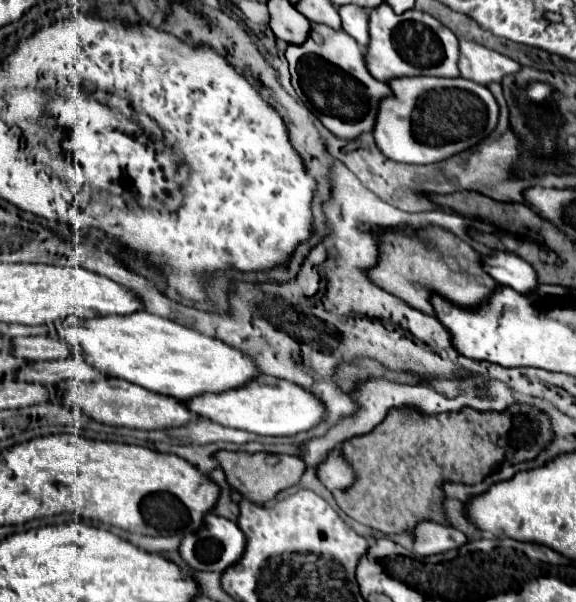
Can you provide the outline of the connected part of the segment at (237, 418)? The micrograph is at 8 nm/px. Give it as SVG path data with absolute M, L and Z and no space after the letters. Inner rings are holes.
M261 376L251 388L243 388L241 392L223 392L223 396L199 396L199 400L187 400L187 406L193 412L199 412L199 418L263 436L295 436L309 432L327 416L327 408L317 394L275 376Z

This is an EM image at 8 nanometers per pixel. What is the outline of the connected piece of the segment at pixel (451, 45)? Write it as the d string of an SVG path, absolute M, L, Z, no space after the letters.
M385 2L369 12L371 44L367 48L367 70L383 82L401 76L459 76L459 40L437 18L421 10L407 10L395 14Z

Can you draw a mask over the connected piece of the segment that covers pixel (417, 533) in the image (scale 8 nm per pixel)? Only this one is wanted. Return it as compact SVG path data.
M421 520L413 528L413 550L421 556L431 556L447 550L455 550L467 542L467 536L445 524L437 524L433 520Z

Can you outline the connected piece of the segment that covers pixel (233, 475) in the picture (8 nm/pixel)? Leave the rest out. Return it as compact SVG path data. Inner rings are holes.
M217 452L213 456L221 470L225 472L225 478L229 482L231 488L235 488L243 498L255 502L255 504L263 504L267 500L273 500L277 492L291 488L299 482L305 464L301 458L297 456L287 456L287 454L247 454L247 452Z

